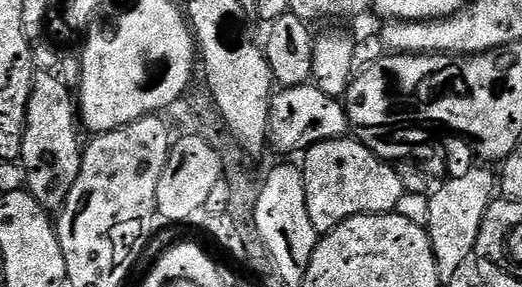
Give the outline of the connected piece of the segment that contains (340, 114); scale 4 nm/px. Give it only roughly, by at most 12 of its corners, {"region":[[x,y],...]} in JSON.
{"region":[[313,83],[271,96],[282,153],[347,136],[345,104]]}

